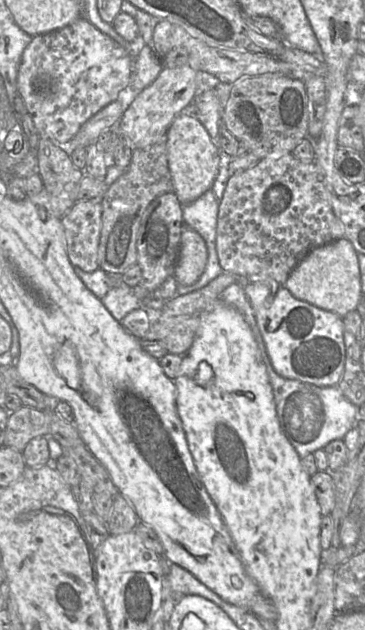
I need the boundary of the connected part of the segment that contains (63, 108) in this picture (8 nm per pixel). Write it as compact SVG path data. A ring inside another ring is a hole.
M81 16L59 30L32 37L21 57L17 91L25 102L40 138L68 147L89 118L118 99L119 93L130 84L132 73L133 59L127 50Z

